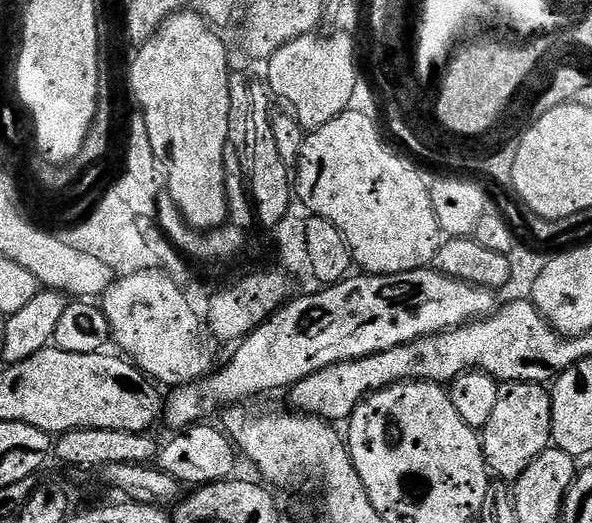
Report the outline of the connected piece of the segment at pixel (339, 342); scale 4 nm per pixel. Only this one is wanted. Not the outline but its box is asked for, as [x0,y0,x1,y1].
[165,269,497,429]

